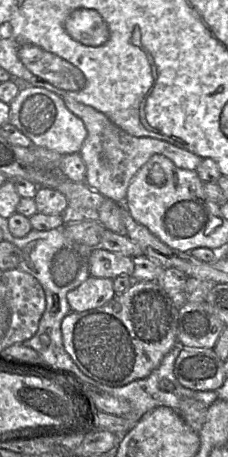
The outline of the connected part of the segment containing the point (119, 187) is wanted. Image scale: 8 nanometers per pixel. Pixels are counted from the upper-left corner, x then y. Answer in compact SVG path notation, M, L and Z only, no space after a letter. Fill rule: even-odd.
M61 97L73 114L79 117L87 130L87 137L80 150L80 156L86 167L85 183L94 191L117 203L124 203L128 186L138 170L153 155L162 155L171 160L175 166L195 170L202 158L167 141L136 137L116 126L106 115L89 105L68 97Z

